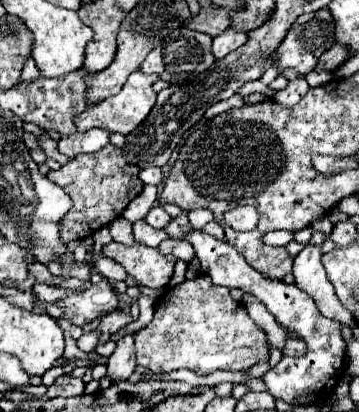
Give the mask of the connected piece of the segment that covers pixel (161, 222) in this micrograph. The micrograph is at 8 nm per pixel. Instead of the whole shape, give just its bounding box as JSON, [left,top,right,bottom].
[145,206,171,228]

